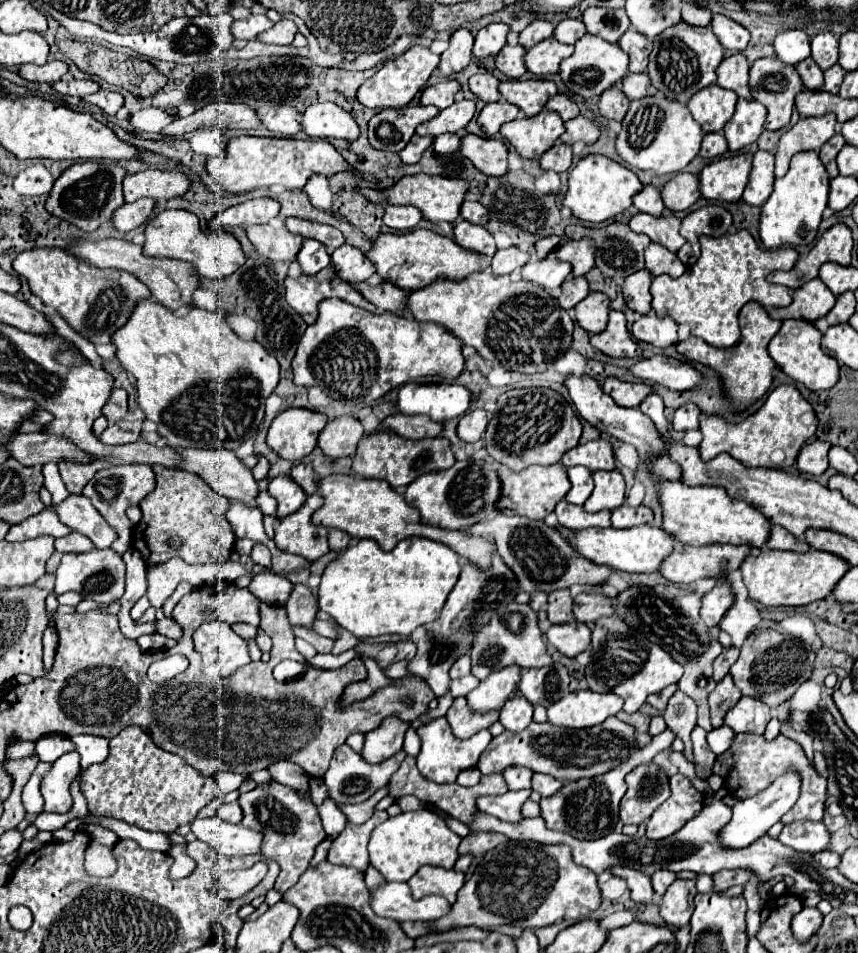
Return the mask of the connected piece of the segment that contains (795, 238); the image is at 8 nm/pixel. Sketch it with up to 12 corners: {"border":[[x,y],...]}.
{"border":[[799,152],[761,206],[765,248],[807,246],[827,208],[817,152]]}

